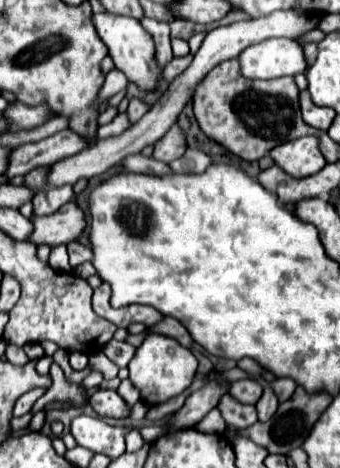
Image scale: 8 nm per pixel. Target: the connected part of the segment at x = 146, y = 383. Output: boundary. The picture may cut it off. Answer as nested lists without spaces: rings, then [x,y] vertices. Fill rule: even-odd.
[[[151,334],[145,338],[145,342],[137,348],[133,360],[129,362],[129,380],[139,390],[141,402],[147,406],[163,404],[179,394],[183,394],[197,372],[197,358],[191,354],[191,350],[177,344],[175,338],[163,336],[163,334]]]

